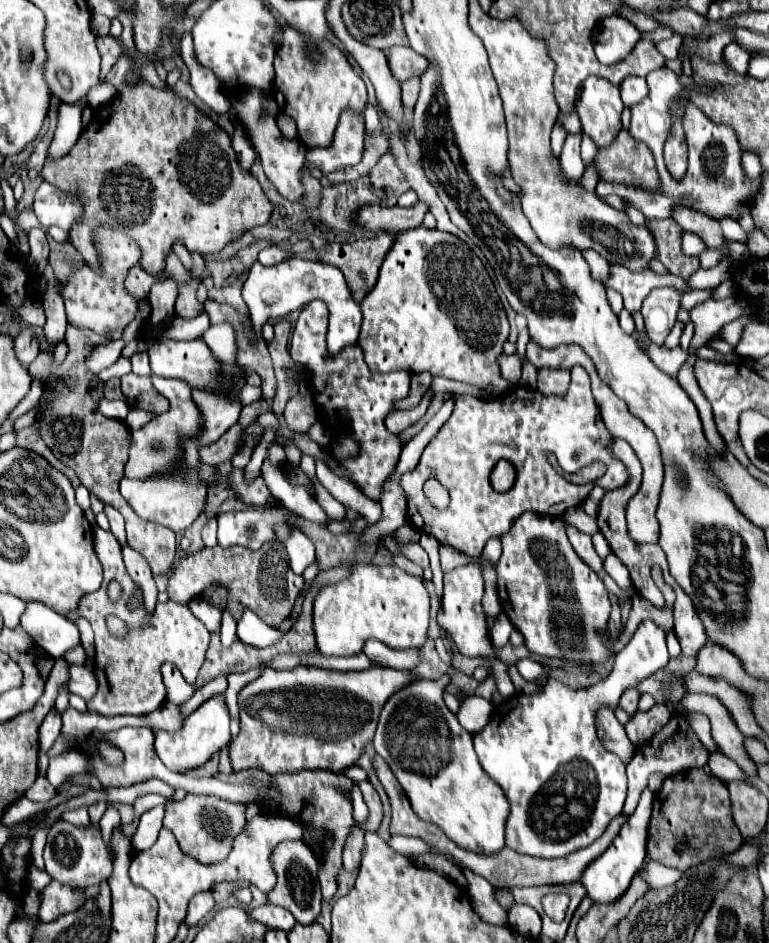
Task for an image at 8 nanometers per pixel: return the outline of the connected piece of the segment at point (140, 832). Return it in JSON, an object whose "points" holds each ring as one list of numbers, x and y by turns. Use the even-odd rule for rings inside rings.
{"points":[[154,807,154,809,146,811,140,817,138,829,136,829,134,837,132,837,132,849,134,851,150,849,156,843,158,833,162,829,162,817,164,817,164,807]]}

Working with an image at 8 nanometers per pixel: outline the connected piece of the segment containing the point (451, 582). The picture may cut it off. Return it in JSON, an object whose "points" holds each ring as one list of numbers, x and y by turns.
{"points":[[464,565,464,567,444,573,444,591,442,591,442,607,438,611,438,625,450,635,458,653,466,657,484,657,492,663,492,677,496,681,496,687,500,695,508,699,516,691,506,673,506,665,498,661,498,657,494,655,492,641,490,641,488,627,486,627,486,615,482,611,482,593,484,593,484,579,482,579,482,571,478,565]]}

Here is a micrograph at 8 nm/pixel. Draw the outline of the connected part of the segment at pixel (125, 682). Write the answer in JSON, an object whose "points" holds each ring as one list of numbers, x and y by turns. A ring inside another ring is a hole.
{"points":[[96,529,94,531,94,547,96,555,104,567,104,583,96,593,84,595,80,599,78,611,86,617,96,633,96,679,100,683,96,697,88,703,90,711,102,715,124,715,124,713,152,713,166,701,166,687,162,683,160,665,164,661,174,663,188,683,196,681,196,675,204,663,204,655,210,643,210,633,206,631,204,623,194,617,194,613,180,603,166,601,158,603,154,615,148,621,148,627,142,627,144,621,144,607,140,605,136,611,126,609,126,601,132,595,132,579,124,567,122,547,118,545,116,537,110,531],[118,581,122,587,122,595,118,601,108,597,108,583],[114,615,124,619,128,633,126,637,118,639,106,631,106,617]]}

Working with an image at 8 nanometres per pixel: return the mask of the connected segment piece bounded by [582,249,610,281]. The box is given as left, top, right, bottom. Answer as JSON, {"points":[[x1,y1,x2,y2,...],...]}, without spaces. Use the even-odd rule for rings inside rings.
{"points":[[584,249,584,251,582,251,582,257,584,257,586,263,590,265,592,277,596,277,598,281,604,281,604,277,608,277,610,263,604,261,604,257,600,257,600,255,598,255,596,251,592,251,592,249]]}

